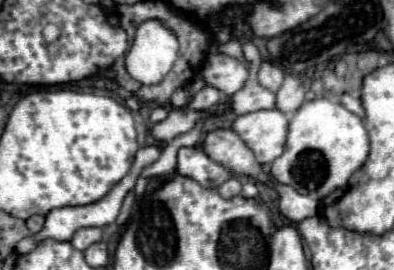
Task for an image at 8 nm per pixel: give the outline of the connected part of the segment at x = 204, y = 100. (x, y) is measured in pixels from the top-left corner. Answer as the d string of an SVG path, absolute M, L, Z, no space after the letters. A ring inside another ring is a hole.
M207 85L207 87L203 87L199 93L193 95L189 107L191 107L191 109L209 109L209 107L213 107L219 99L221 99L221 91L215 89L215 87L211 87L211 85Z

